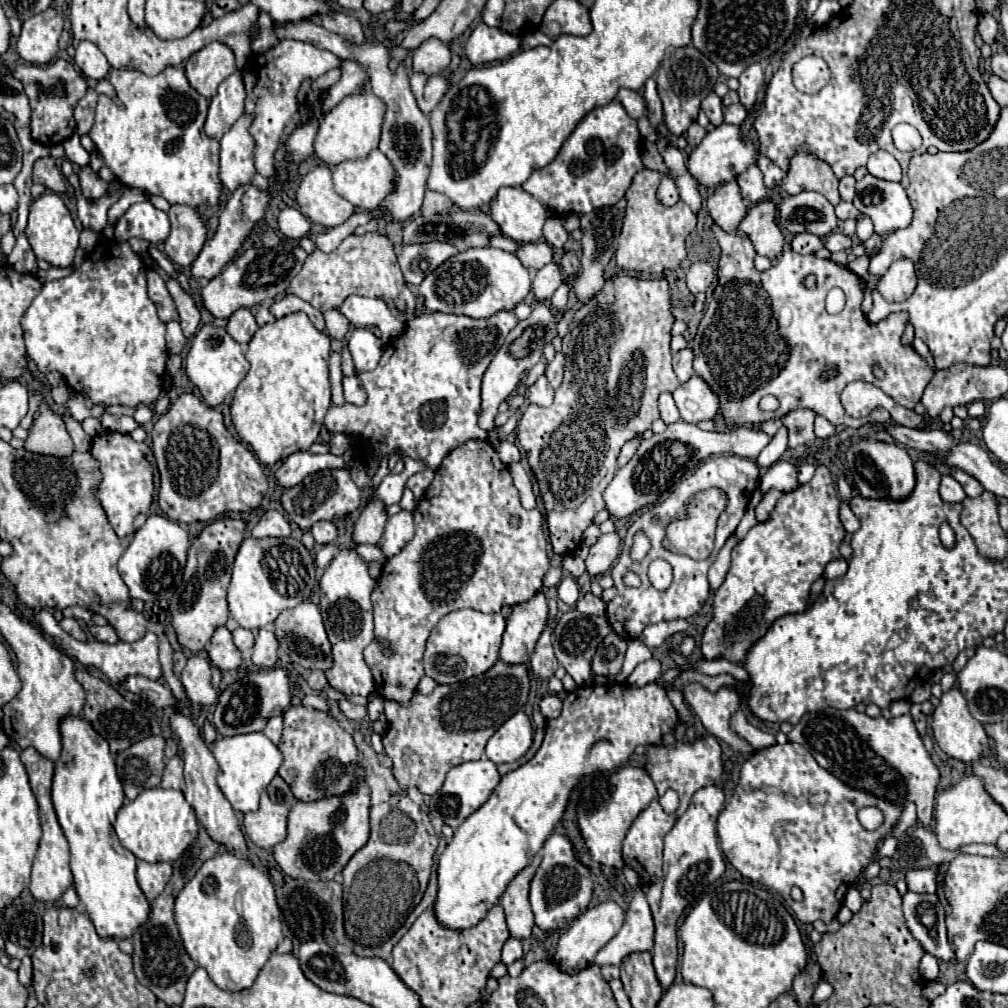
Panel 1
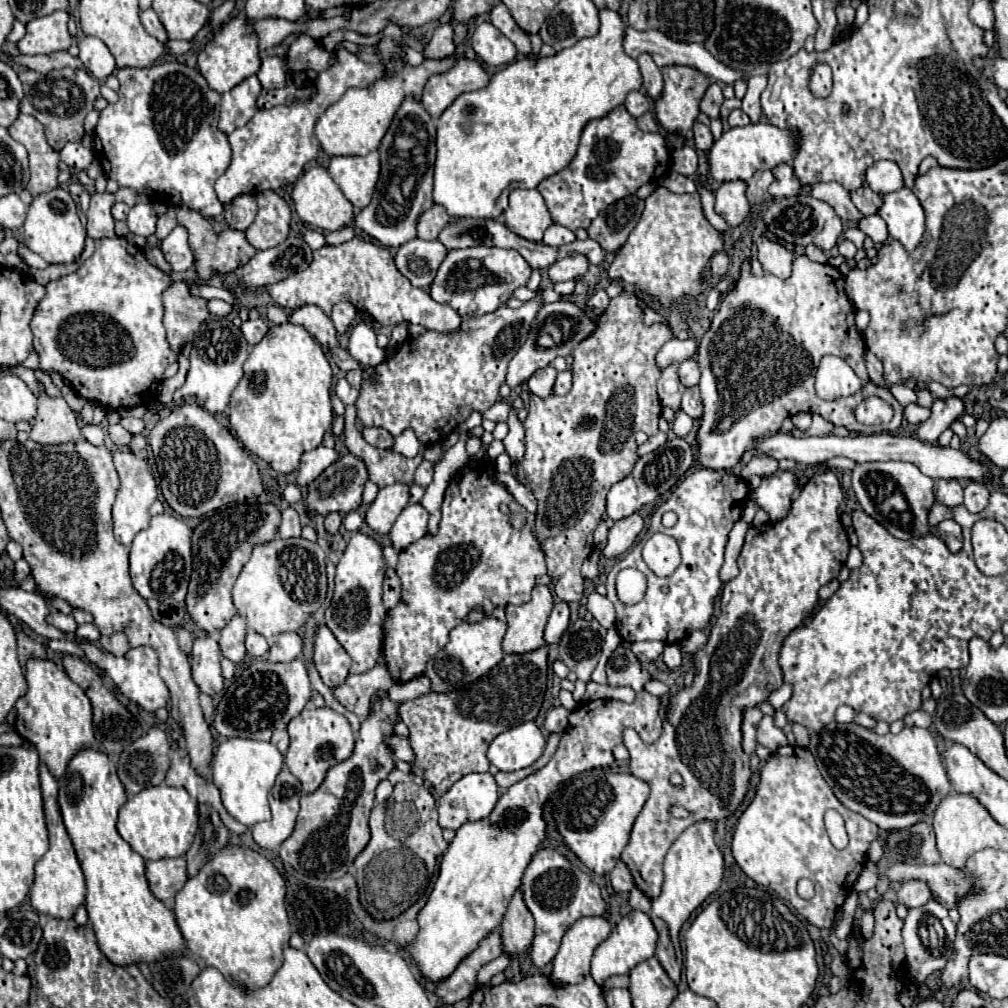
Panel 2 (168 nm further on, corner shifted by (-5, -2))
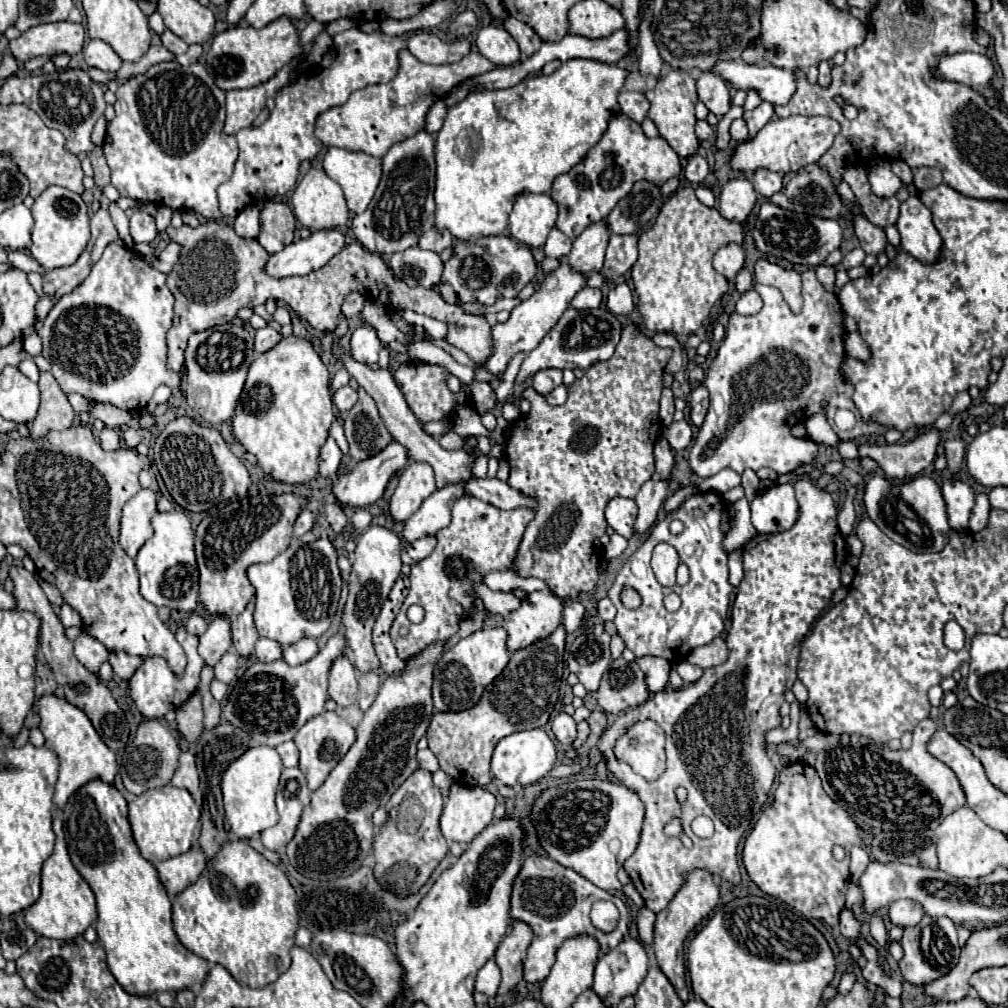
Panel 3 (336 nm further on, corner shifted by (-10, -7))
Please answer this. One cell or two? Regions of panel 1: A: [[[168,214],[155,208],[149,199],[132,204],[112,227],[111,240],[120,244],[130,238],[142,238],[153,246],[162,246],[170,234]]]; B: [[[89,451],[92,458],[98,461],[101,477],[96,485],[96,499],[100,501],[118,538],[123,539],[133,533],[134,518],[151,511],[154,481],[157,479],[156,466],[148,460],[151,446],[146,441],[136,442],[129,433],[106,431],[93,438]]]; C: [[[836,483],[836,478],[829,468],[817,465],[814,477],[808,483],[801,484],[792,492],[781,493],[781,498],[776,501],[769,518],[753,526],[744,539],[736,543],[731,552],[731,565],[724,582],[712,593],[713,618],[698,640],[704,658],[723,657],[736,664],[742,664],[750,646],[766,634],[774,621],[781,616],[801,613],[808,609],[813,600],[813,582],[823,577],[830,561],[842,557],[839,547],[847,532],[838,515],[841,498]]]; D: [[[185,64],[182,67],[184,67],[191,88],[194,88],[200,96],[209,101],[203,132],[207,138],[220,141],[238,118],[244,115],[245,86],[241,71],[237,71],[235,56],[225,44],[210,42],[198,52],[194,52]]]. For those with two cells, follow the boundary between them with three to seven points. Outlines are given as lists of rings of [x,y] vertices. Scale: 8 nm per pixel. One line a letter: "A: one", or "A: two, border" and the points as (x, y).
A: one
B: one
C: one
D: two, border (237, 71), (234, 71), (217, 87), (216, 92), (209, 101)

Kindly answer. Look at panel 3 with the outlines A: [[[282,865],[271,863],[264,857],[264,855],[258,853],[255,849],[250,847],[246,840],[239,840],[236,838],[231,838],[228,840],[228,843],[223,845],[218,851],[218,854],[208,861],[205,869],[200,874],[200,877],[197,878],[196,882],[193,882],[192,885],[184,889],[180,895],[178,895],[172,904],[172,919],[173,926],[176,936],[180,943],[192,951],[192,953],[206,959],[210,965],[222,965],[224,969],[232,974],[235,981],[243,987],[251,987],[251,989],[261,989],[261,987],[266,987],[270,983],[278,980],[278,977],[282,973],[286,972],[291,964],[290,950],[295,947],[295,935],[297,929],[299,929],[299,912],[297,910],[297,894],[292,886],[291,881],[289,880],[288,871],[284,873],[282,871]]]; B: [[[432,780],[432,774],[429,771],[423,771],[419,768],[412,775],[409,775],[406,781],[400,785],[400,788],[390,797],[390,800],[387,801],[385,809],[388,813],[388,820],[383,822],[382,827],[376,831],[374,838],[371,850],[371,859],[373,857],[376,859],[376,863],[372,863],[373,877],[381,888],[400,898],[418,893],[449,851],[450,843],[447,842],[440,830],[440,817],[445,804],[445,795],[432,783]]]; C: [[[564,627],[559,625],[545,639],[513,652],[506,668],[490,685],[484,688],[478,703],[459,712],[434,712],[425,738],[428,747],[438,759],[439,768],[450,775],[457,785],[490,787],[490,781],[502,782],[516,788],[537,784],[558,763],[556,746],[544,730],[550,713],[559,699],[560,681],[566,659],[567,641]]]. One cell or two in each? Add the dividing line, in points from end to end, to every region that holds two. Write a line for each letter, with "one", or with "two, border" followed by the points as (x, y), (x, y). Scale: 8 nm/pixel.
A: one
B: one
C: two, border (543, 728), (534, 727), (512, 732), (495, 745), (490, 757), (490, 773), (494, 780)

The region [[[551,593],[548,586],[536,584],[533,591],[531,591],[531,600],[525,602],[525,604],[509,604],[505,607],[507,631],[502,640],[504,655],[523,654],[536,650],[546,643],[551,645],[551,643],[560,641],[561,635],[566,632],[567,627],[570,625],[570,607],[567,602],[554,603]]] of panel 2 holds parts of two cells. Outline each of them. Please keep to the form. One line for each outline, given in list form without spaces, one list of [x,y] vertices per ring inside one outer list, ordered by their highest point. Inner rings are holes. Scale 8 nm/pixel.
[[[536,584],[531,591],[531,600],[505,607],[507,631],[502,640],[504,655],[531,652],[546,644],[544,630],[554,605],[551,593],[548,586]]]
[[[561,601],[554,603],[544,630],[544,640],[548,645],[558,643],[561,639],[561,635],[566,632],[567,627],[570,625],[569,608],[567,602]]]

